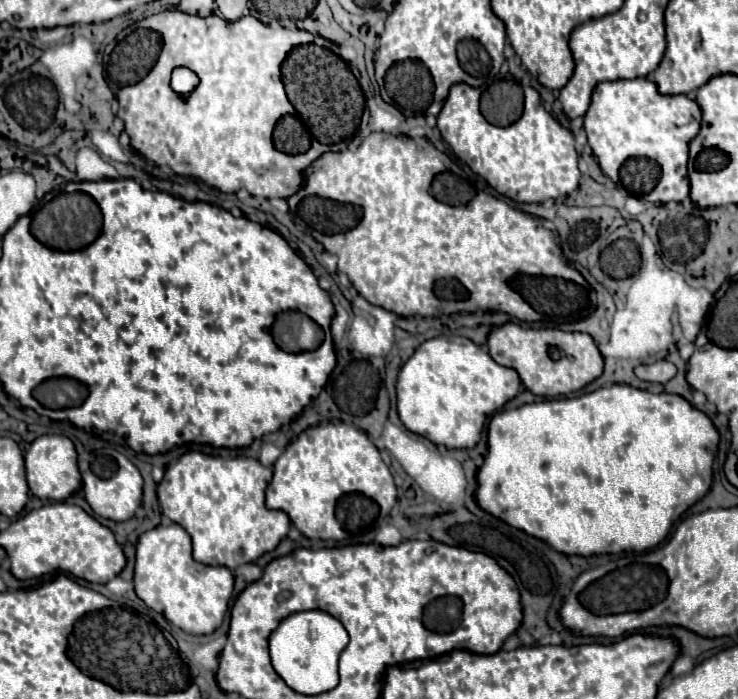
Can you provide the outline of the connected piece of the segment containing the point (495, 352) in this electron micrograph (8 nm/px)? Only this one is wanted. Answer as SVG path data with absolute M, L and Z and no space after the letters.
M507 322L489 332L487 350L497 364L517 370L525 388L537 396L561 396L577 392L603 372L603 356L599 354L595 340L583 332L523 328L519 324Z

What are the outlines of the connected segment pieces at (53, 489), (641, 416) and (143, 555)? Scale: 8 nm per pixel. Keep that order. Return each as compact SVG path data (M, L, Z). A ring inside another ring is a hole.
M45 434L33 440L29 450L25 452L25 470L31 492L43 500L65 500L81 486L75 446L67 436L61 434Z
M613 384L607 388L599 388L595 392L577 396L577 398L563 398L563 400L547 400L537 404L523 404L513 410L503 410L495 414L487 428L487 454L485 462L479 466L477 490L473 494L477 506L487 514L507 522L509 526L523 530L525 534L547 542L551 548L563 554L577 554L577 556L591 556L591 554L619 554L619 552L641 552L647 548L657 546L669 534L673 522L699 498L709 492L711 486L711 464L717 452L719 434L713 422L699 410L695 410L685 398L675 394L649 394L645 390L637 390L627 384Z
M159 524L139 536L135 544L135 594L153 610L161 612L171 624L189 634L211 634L221 622L229 608L233 594L233 574L221 566L197 564L191 556L191 538L179 524Z

